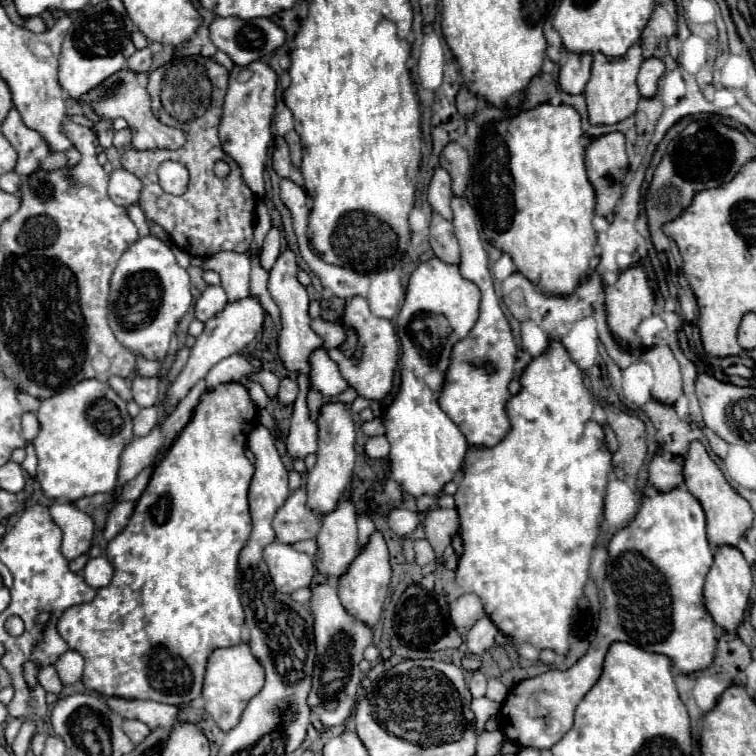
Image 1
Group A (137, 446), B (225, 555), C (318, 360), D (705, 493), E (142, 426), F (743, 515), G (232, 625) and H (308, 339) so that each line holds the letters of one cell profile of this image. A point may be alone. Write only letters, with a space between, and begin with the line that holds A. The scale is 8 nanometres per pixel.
A
B G
C
D F
E
H

